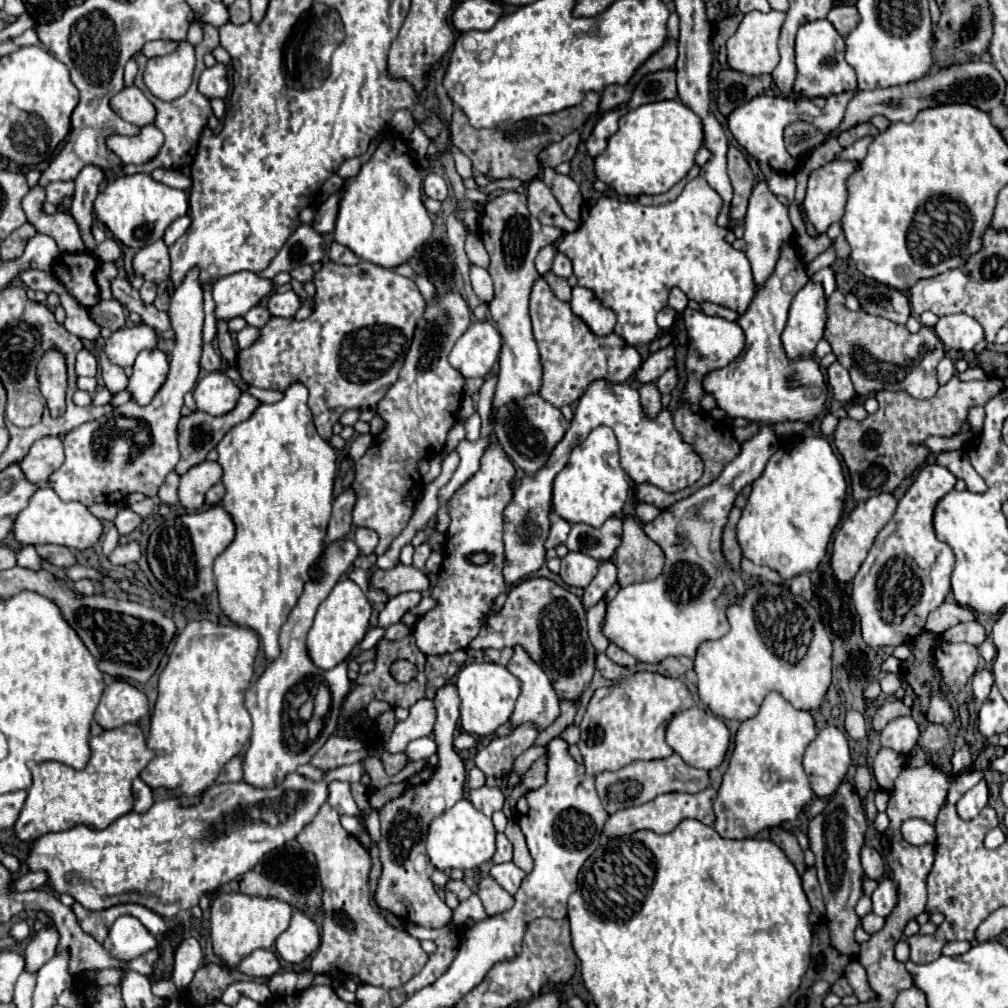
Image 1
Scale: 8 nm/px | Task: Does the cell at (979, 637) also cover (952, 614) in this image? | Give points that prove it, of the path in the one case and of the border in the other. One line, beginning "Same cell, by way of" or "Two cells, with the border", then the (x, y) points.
Two cells, with the border (940, 636), (944, 632), (946, 632), (946, 630), (952, 628), (952, 626), (956, 626), (956, 624), (961, 624), (962, 622), (969, 622), (975, 619)

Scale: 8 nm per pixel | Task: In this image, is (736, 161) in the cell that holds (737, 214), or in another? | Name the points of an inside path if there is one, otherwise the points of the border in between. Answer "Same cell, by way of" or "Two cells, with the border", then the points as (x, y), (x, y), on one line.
Same cell, by way of (744, 188)

